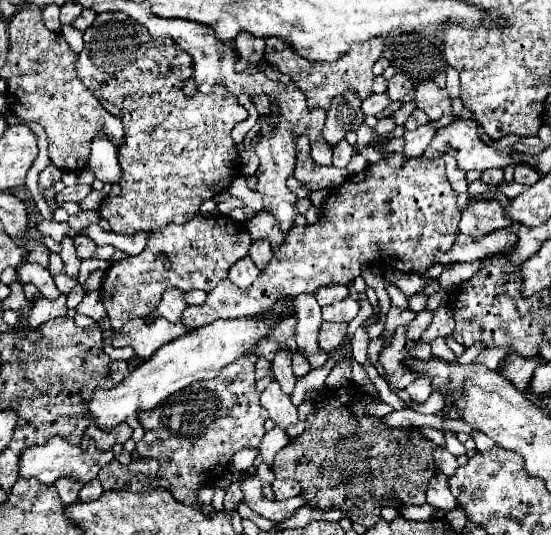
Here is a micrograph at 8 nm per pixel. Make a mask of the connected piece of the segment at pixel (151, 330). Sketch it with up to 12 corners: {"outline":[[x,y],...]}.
{"outline":[[132,319],[112,331],[116,347],[134,345],[150,359],[162,345],[182,337],[182,323]]}

